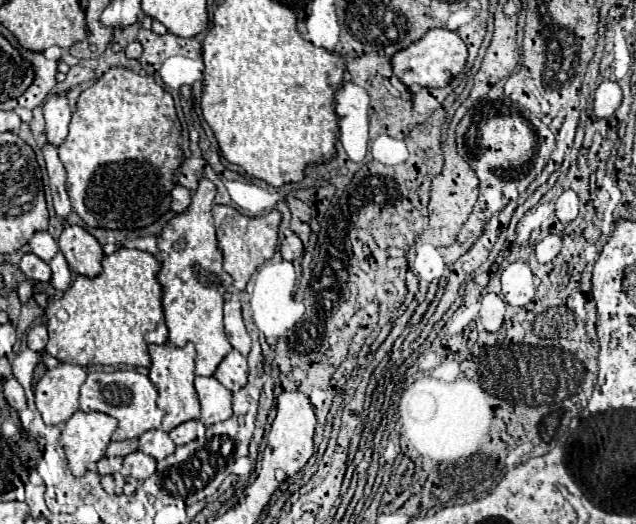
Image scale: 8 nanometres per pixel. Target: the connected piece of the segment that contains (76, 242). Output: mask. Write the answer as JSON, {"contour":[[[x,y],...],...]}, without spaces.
{"contour":[[[65,226],[65,230],[59,236],[59,248],[75,274],[97,276],[101,272],[101,244],[85,228]]]}

